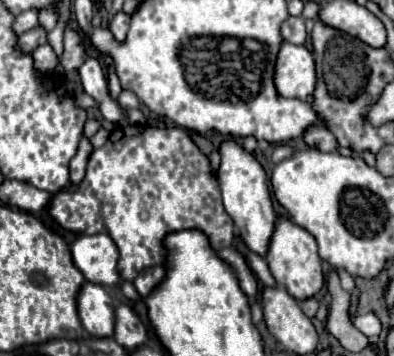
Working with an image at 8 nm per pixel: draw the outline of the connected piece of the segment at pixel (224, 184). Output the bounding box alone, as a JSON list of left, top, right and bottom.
[217,140,277,258]

